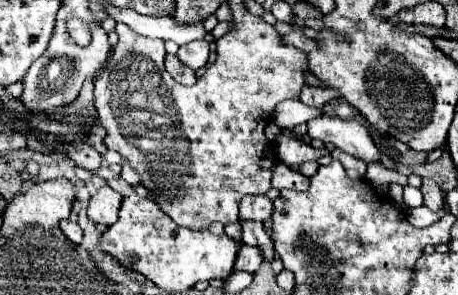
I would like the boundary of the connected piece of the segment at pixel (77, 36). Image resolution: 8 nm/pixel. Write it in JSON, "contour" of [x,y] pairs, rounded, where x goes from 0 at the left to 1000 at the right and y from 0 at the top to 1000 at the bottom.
{"contour":[[[151,64],[146,105],[151,105],[151,125],[155,125],[168,153],[194,146],[194,85],[190,85],[186,71],[177,71],[177,64]]]}

